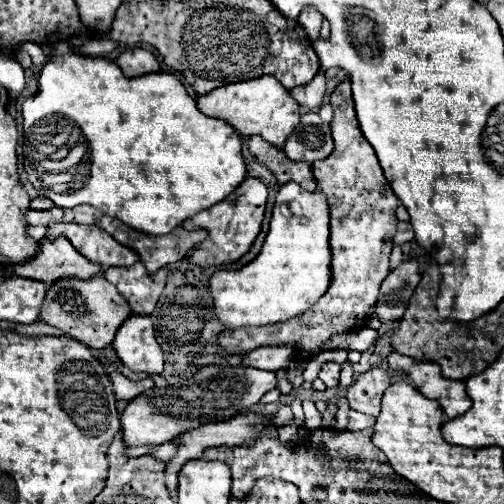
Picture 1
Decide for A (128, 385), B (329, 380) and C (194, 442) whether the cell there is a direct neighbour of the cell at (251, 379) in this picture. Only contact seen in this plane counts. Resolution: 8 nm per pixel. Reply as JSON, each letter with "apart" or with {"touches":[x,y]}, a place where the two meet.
{"A":{"touches":[139,395]},"B":"apart","C":{"touches":[208,422]}}

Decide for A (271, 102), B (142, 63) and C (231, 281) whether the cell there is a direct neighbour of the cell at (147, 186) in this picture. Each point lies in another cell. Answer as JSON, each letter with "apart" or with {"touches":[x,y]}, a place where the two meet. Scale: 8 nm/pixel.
{"A":{"touches":[220,119]},"B":{"touches":[134,76]},"C":"apart"}

